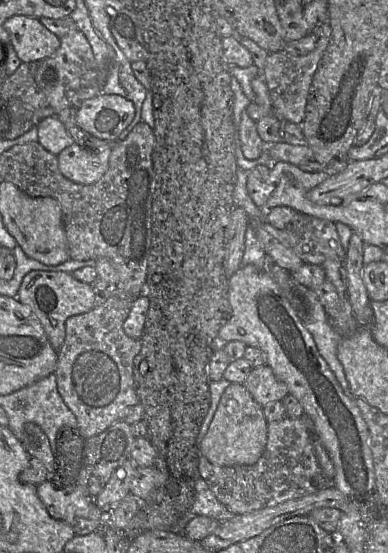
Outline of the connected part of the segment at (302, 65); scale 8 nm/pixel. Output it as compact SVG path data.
M323 23L312 28L309 32L314 38L314 48L306 55L294 56L286 51L270 53L261 73L269 89L273 112L282 120L301 125L305 118L305 109L309 89L320 61L329 45L331 27Z

